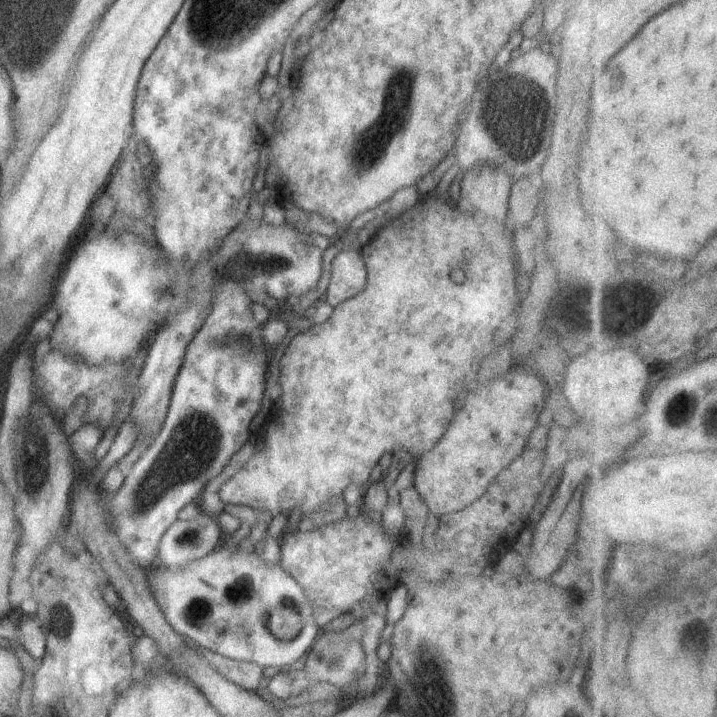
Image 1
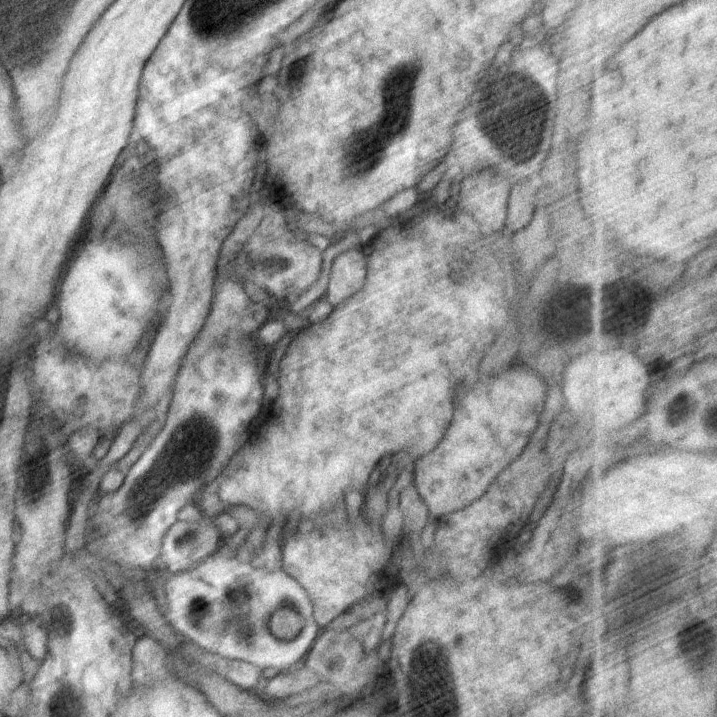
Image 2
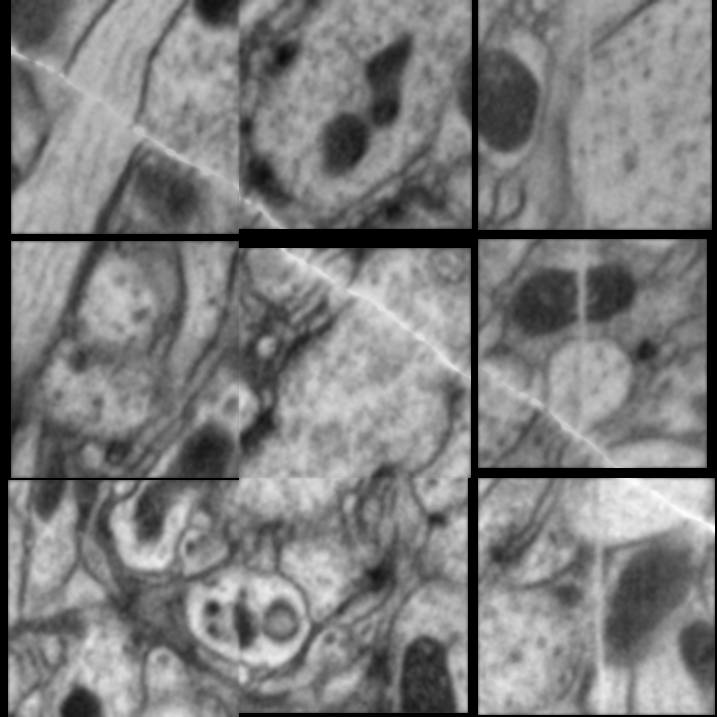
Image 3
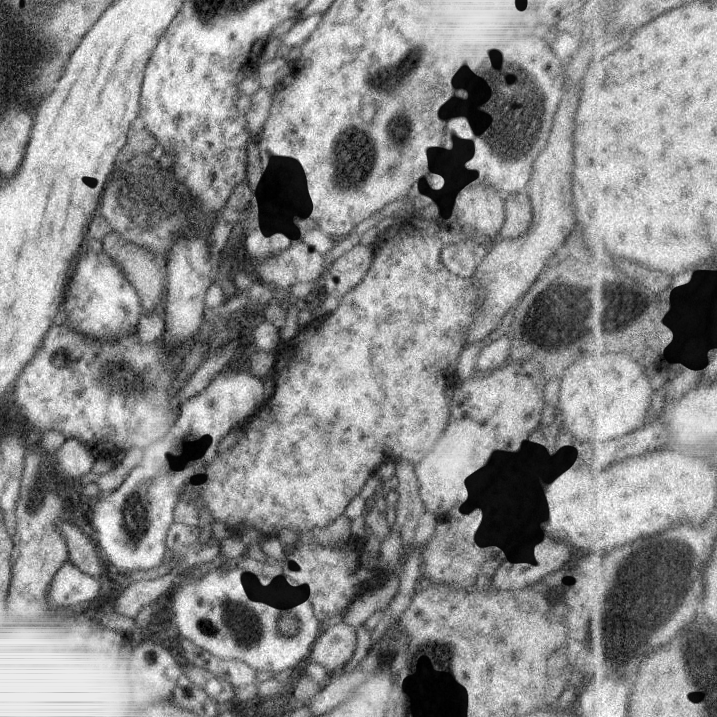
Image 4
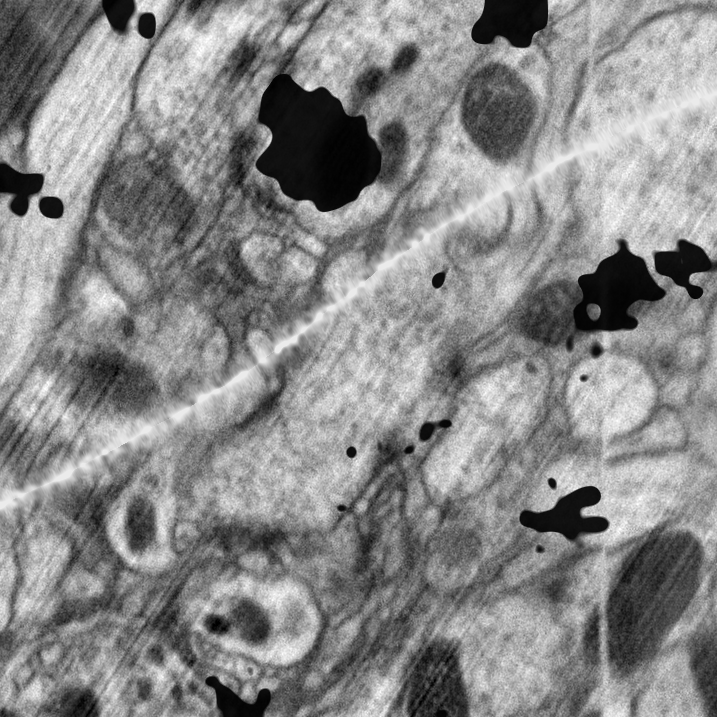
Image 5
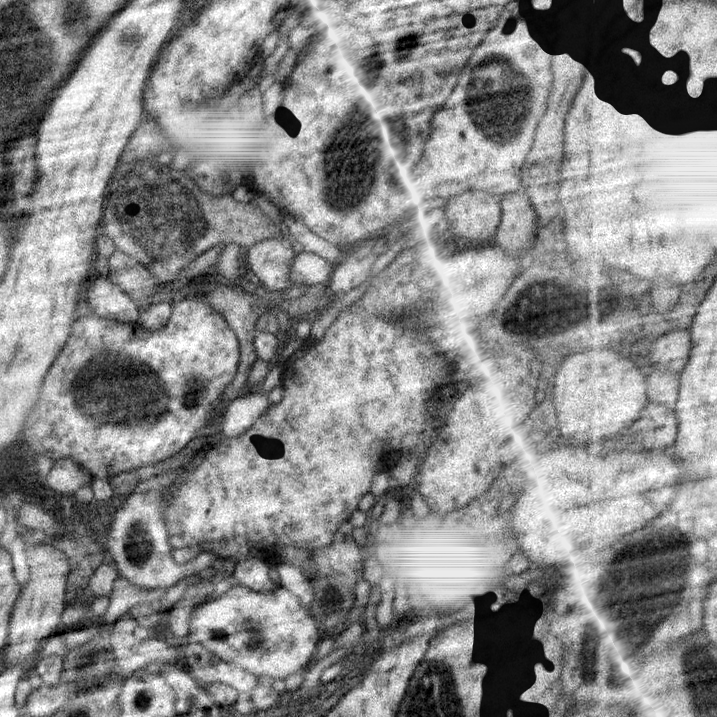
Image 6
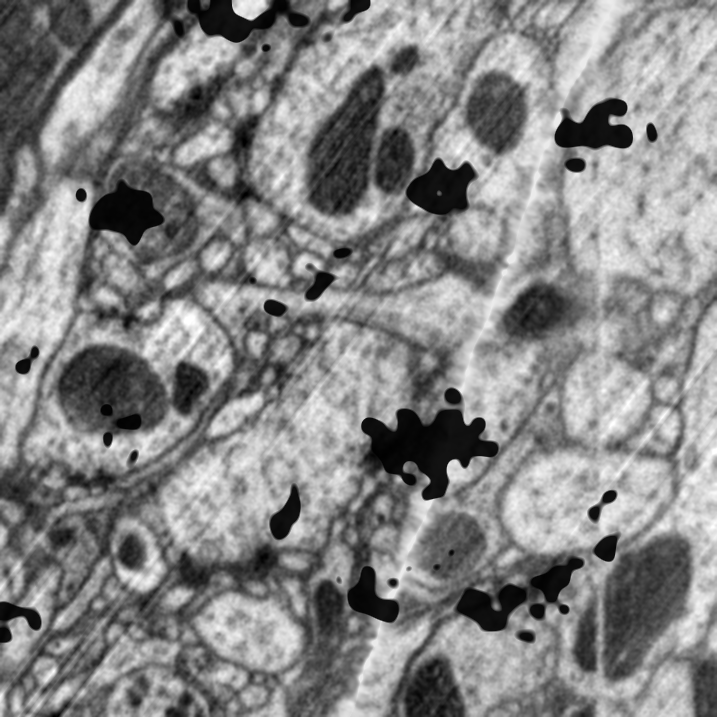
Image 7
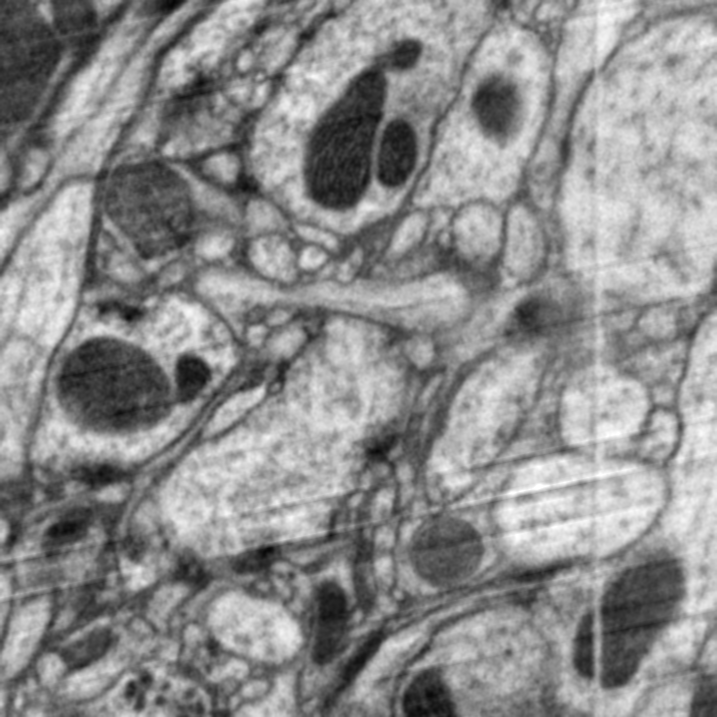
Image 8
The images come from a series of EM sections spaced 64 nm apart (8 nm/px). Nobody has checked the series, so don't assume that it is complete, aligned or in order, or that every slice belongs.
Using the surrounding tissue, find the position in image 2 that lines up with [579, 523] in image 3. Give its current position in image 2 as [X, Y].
[577, 522]

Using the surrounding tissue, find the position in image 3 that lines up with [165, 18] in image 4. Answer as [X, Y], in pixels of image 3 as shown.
[171, 9]

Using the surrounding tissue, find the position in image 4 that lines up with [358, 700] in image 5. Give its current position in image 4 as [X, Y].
[352, 703]

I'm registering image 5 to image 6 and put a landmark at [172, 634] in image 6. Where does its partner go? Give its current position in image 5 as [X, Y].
[174, 623]

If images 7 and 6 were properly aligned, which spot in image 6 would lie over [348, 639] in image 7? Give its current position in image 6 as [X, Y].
[354, 640]

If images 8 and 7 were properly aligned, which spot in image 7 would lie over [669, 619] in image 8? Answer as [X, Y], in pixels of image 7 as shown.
[672, 613]

